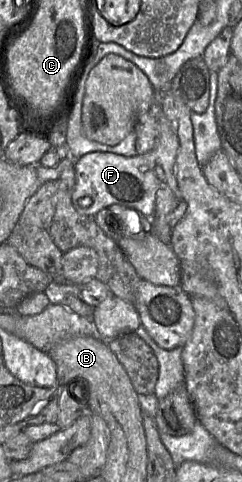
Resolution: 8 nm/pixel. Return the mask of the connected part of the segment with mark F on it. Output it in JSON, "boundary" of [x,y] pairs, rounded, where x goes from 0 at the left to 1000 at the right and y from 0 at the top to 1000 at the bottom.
{"boundary":[[[640,191],[640,212],[620,228],[649,251],[657,270],[653,295],[632,311],[550,326],[401,313],[360,317],[306,336],[310,386],[298,398],[298,419],[322,442],[388,448],[417,434],[483,423],[574,438],[628,461],[645,398],[661,390],[698,388],[723,407],[740,409],[719,363],[723,332],[740,309],[727,257],[678,239],[657,218],[649,191]]]}

